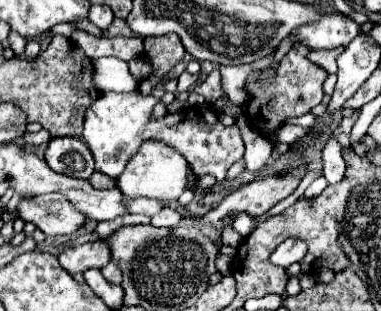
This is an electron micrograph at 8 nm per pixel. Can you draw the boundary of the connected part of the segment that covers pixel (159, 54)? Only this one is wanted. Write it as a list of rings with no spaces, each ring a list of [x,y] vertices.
[[[166,34],[166,36],[148,36],[144,40],[144,54],[148,56],[148,60],[152,62],[154,70],[152,74],[140,82],[140,92],[142,94],[150,94],[150,90],[154,88],[154,84],[184,56],[186,53],[182,40],[178,40],[178,36],[174,34]]]

